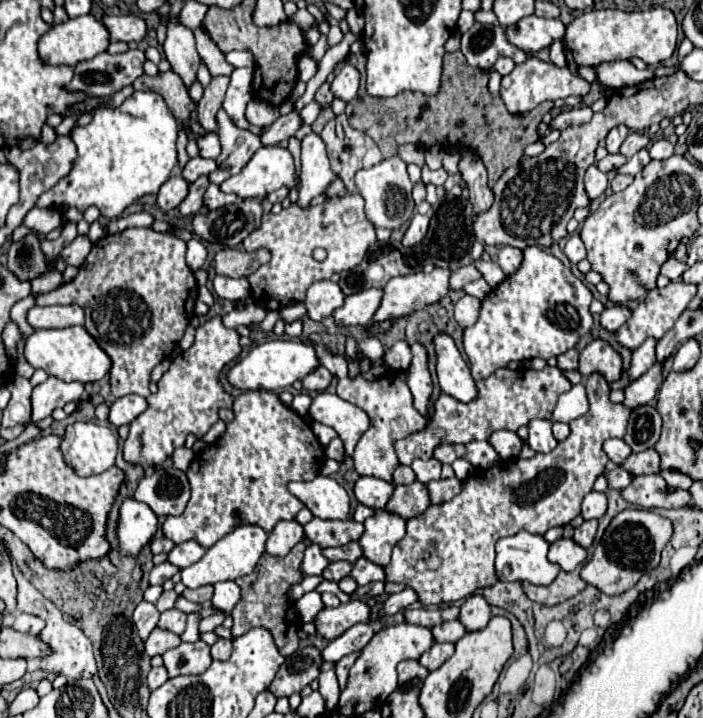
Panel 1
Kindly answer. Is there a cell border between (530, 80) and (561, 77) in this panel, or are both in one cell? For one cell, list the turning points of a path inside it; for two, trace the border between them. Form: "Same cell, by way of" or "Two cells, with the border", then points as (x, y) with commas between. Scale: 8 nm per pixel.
Same cell, by way of (545, 83)

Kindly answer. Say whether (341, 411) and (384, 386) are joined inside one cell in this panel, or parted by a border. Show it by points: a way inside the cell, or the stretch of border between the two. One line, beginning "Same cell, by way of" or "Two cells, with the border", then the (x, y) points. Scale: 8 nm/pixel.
Two cells, with the border (336, 394), (342, 400), (351, 402), (364, 410), (370, 419), (370, 427), (358, 440), (352, 457)

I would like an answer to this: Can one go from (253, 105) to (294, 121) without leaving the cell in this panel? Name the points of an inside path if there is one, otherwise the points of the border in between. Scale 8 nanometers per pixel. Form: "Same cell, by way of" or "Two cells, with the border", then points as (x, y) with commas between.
Two cells, with the border (265, 129), (267, 127), (270, 127), (270, 124), (273, 124), (281, 116)

